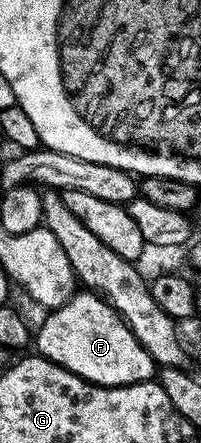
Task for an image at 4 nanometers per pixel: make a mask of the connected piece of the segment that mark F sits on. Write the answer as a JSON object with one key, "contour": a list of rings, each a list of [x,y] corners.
{"contour":[[[79,290],[65,306],[48,311],[43,325],[37,328],[33,344],[38,355],[52,360],[57,366],[69,370],[91,384],[104,384],[106,388],[119,388],[123,384],[142,384],[156,375],[155,359],[137,342],[133,330],[115,313],[102,296]]]}

